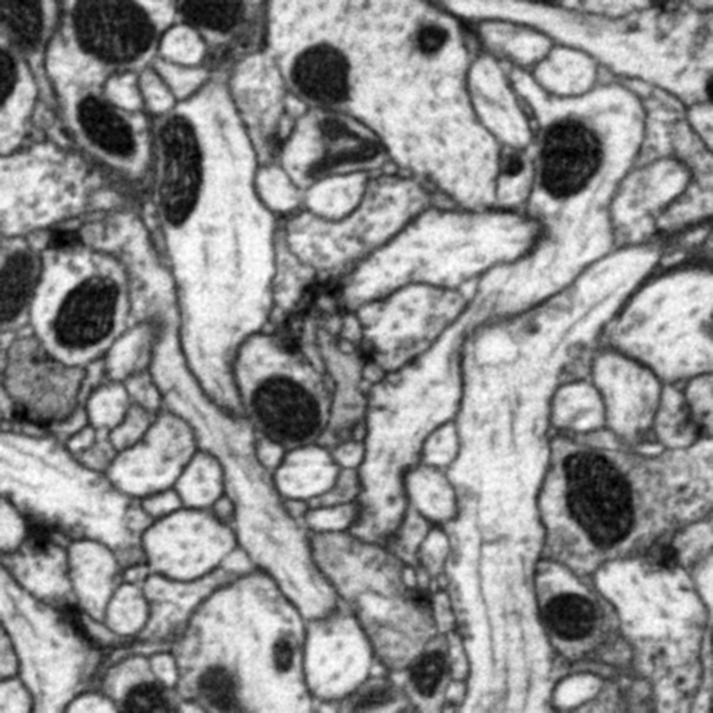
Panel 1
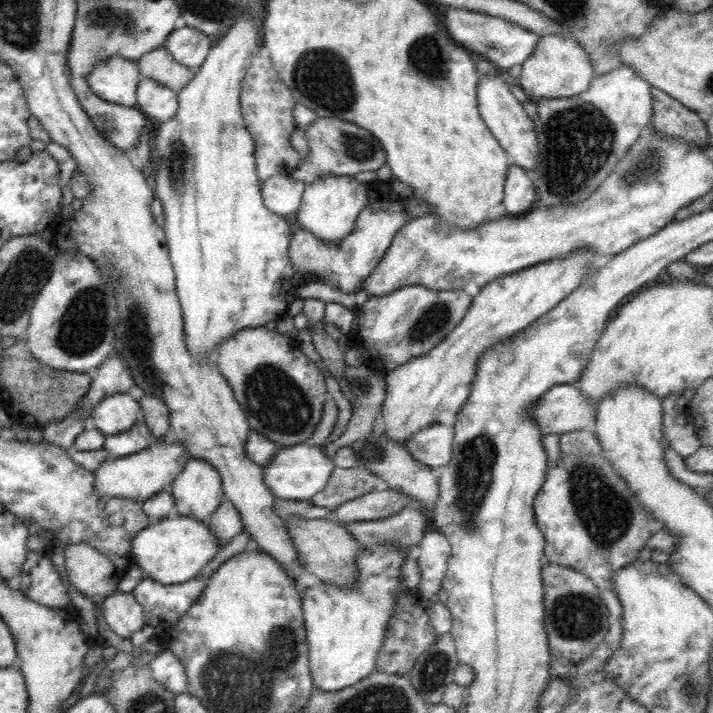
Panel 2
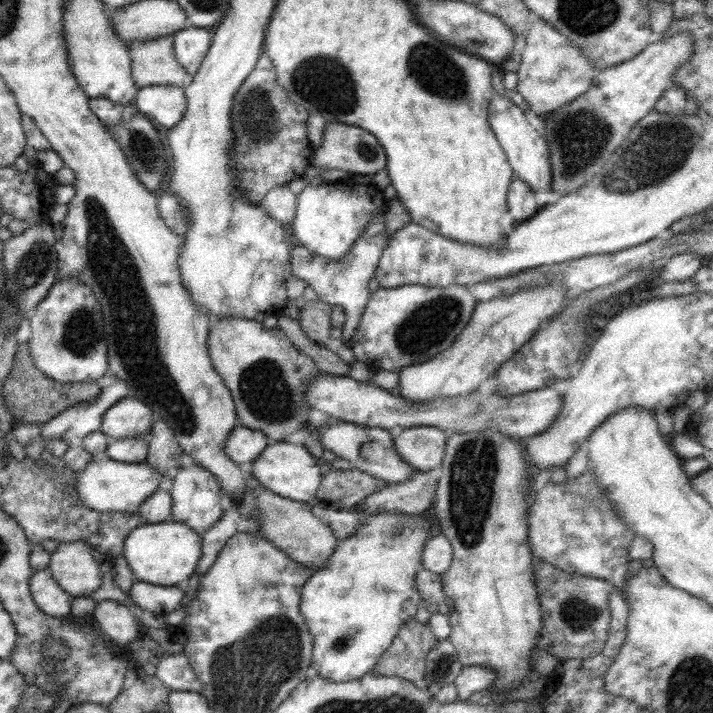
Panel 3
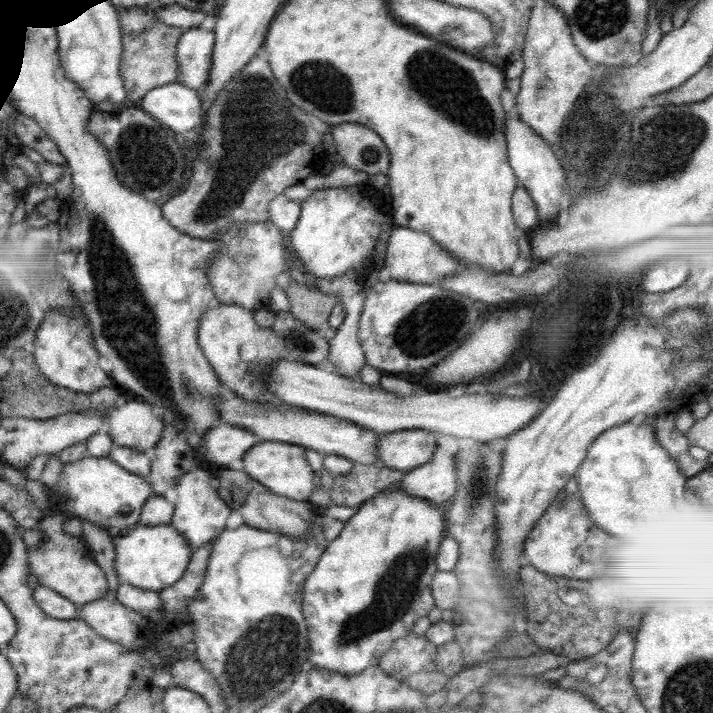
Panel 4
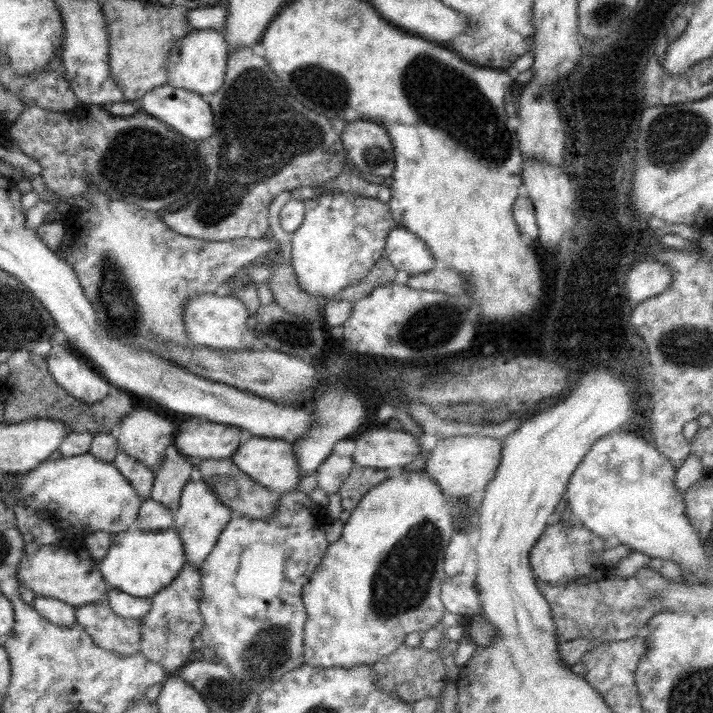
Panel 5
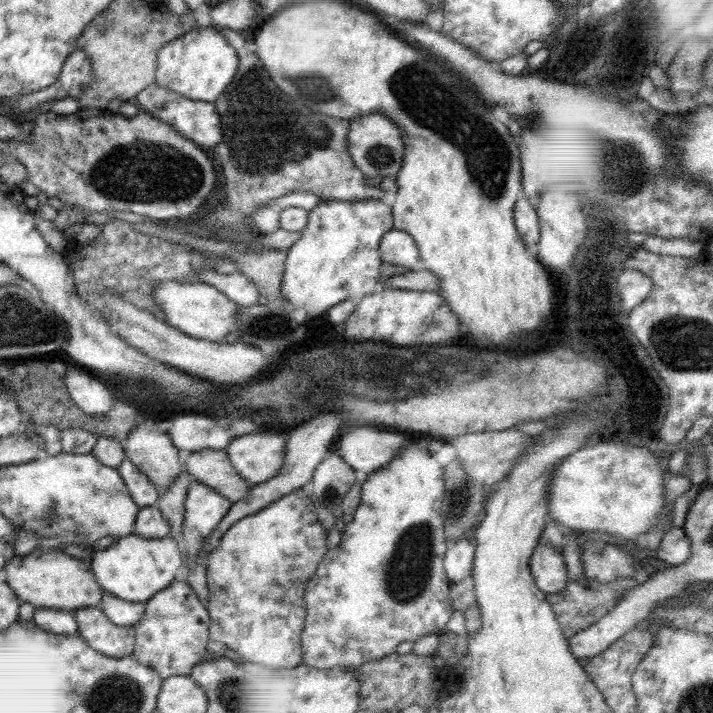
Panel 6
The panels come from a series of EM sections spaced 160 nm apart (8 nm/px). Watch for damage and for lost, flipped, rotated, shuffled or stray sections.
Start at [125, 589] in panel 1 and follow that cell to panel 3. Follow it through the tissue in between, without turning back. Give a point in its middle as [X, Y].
[116, 622]

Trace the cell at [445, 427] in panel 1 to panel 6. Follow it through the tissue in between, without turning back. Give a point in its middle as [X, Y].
[364, 450]

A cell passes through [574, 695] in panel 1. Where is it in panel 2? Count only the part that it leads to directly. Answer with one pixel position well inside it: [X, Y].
[557, 692]

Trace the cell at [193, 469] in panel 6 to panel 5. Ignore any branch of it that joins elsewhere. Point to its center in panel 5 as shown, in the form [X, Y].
[235, 490]

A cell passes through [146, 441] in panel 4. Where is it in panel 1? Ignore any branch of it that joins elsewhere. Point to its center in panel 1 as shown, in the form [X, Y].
[108, 405]

